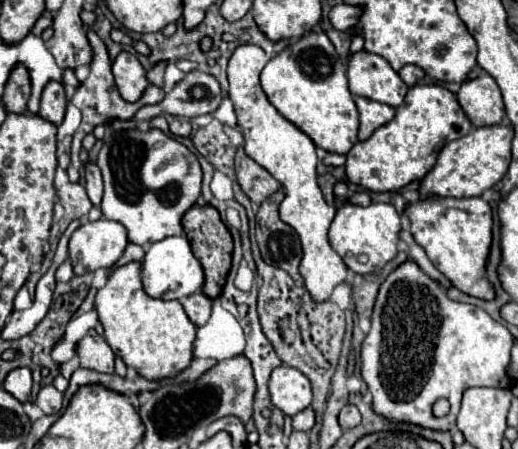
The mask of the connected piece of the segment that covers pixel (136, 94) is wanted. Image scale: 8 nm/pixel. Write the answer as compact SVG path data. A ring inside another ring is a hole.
M121 52L117 56L117 60L113 62L113 74L115 74L117 90L121 98L127 102L137 102L149 86L147 72L143 70L137 56L129 52Z

